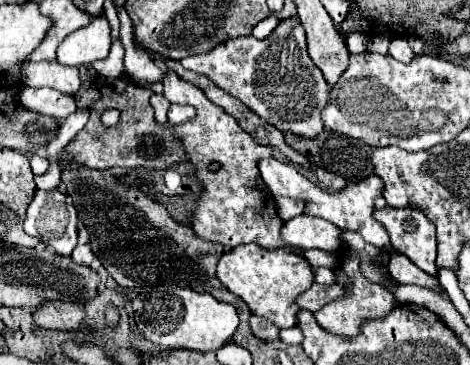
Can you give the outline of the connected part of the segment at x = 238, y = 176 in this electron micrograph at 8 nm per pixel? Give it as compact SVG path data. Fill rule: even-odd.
M168 71L162 83L164 95L170 103L196 107L196 117L192 121L174 127L180 133L180 141L196 167L196 175L200 175L200 181L204 185L204 191L200 193L196 211L192 215L194 233L208 241L216 241L226 249L240 243L258 243L264 249L286 247L280 237L284 223L276 213L272 193L268 193L268 187L264 181L260 181L260 171L256 169L256 161L260 161L260 157L270 157L272 149L258 145L234 117L208 101L196 85L182 81L174 71ZM212 163L220 163L220 169L212 171Z

